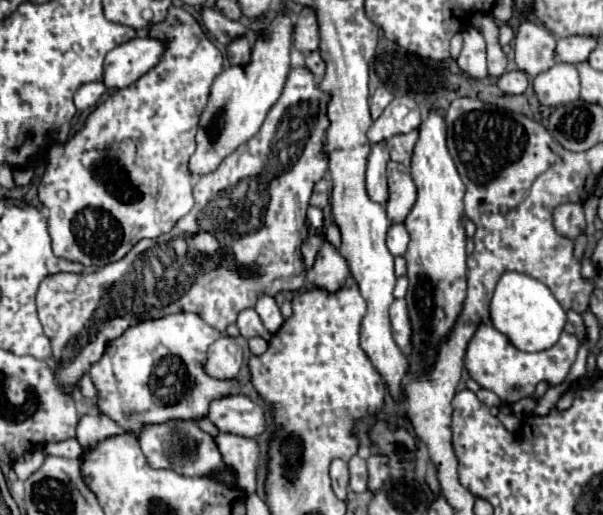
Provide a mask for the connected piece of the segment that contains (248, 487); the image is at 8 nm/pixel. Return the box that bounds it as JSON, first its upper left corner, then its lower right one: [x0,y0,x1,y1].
[216,434,260,494]

